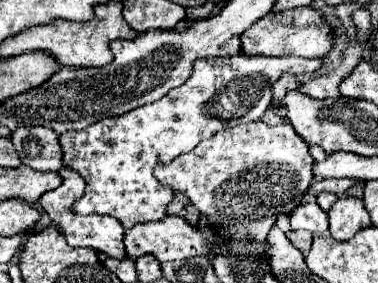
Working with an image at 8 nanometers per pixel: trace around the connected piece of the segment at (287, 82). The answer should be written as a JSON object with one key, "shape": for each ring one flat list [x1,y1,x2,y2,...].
{"shape":[[284,74,284,76,272,86,272,94,274,94,274,98,272,98,272,108,274,108,274,110,282,108,282,98,284,98,290,90,298,90,298,88,300,88,300,80,298,80,296,76,292,76,292,74]]}

